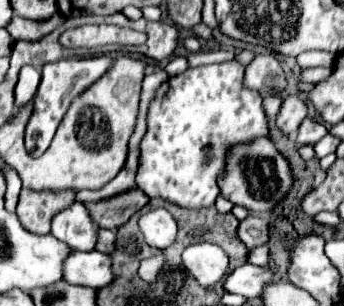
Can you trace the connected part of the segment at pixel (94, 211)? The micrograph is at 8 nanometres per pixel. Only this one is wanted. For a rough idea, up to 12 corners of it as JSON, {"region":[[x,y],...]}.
{"region":[[128,189],[106,201],[86,203],[92,221],[118,229],[148,203],[146,193]]}

